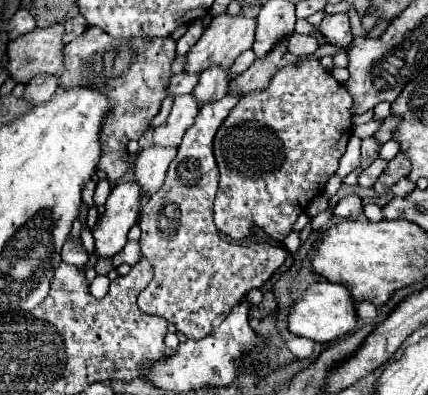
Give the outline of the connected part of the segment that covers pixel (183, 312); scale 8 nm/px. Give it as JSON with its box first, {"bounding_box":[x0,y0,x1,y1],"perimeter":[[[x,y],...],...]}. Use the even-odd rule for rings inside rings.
{"bounding_box":[138,95,288,339],"perimeter":[[[224,95],[220,101],[206,103],[204,107],[200,107],[200,113],[196,117],[194,125],[186,131],[186,135],[178,147],[178,153],[176,153],[174,161],[170,163],[164,185],[146,201],[142,215],[140,215],[140,223],[138,223],[142,229],[142,237],[140,237],[142,257],[154,269],[154,279],[138,295],[138,307],[144,313],[164,317],[186,339],[206,337],[216,325],[220,325],[228,317],[230,309],[234,305],[238,305],[250,289],[262,287],[274,275],[274,271],[278,271],[284,265],[286,255],[288,255],[284,247],[276,247],[272,241],[264,241],[264,239],[256,241],[254,235],[250,235],[250,239],[244,239],[242,247],[240,247],[240,241],[224,241],[212,221],[214,193],[218,189],[218,177],[220,177],[218,165],[214,159],[212,141],[214,141],[214,135],[220,129],[222,121],[228,117],[230,109],[238,101],[240,101],[240,97]]]}

